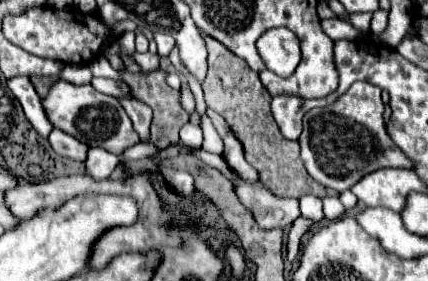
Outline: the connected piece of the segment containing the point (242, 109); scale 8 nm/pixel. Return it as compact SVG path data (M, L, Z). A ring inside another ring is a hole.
M204 34L204 40L208 46L208 74L206 80L202 82L206 106L216 110L230 124L232 132L244 144L248 164L258 170L260 182L264 182L264 186L278 198L298 200L306 194L314 194L318 198L338 196L336 190L324 188L308 176L300 160L298 142L290 142L280 134L270 112L272 96L268 94L268 90L264 90L260 78L256 78L256 74L248 70L248 64L236 54L232 54L230 50L226 50L224 46L220 46L220 42L216 42L214 38L208 38Z

